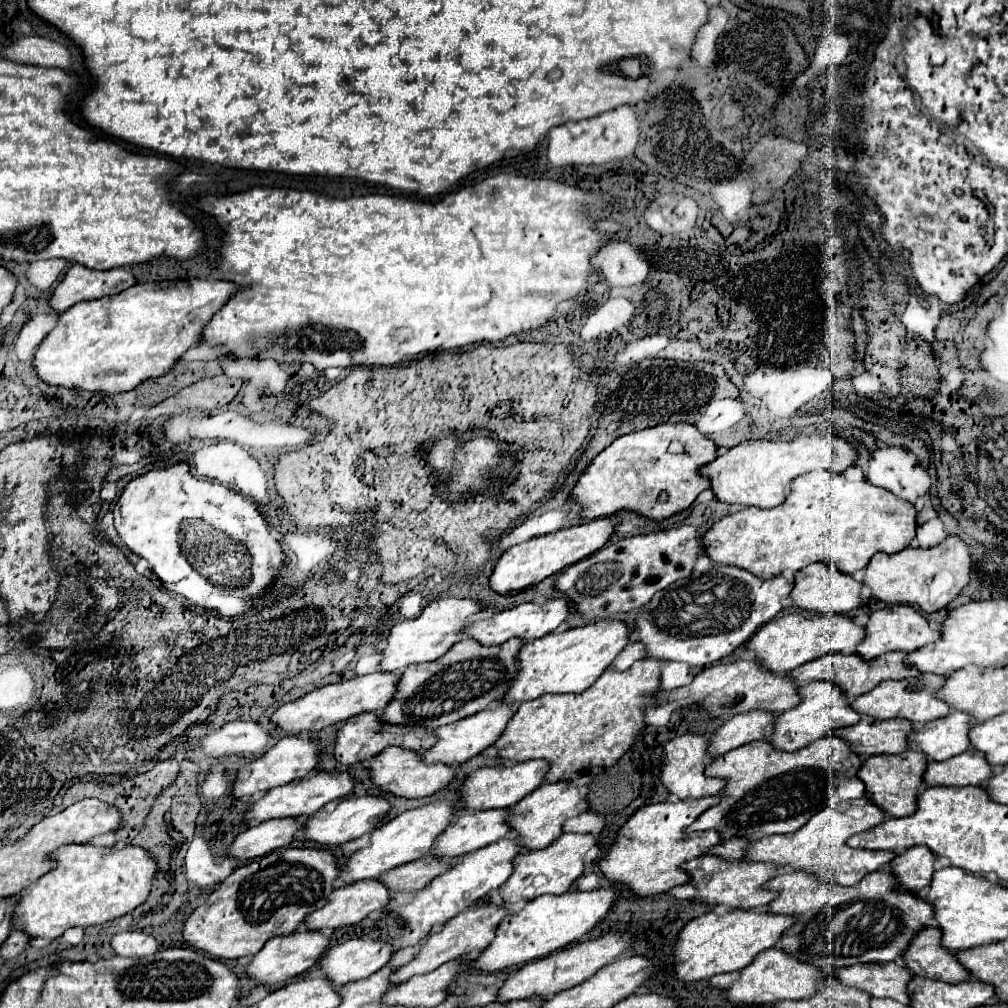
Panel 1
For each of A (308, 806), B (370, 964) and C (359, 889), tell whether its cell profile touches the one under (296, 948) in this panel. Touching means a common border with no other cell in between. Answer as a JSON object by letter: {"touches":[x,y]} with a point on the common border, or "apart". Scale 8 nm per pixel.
{"A":"apart","B":{"touches":[322,956]},"C":{"touches":[317,929]}}

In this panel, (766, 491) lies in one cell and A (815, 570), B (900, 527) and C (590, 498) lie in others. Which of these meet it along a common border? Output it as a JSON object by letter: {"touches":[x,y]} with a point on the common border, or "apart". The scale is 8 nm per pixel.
{"A":"apart","B":{"touches":[786,493]},"C":{"touches":[705,474]}}

